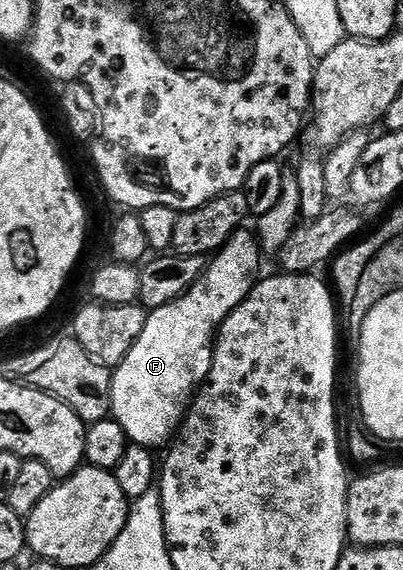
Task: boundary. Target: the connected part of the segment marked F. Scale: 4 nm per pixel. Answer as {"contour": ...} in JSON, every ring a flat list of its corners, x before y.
{"contour":[[247,229,235,232,230,240,204,266,203,275,179,299,169,305,150,312,145,321,145,329,141,329,141,337,137,337,137,345,129,349,125,361,114,368,111,376,111,415,125,429,128,440,136,447,152,449,166,448,174,440,193,396,207,382,207,374,213,361,214,345,219,334,219,326,245,301,245,297,255,288,259,271,259,240]]}

